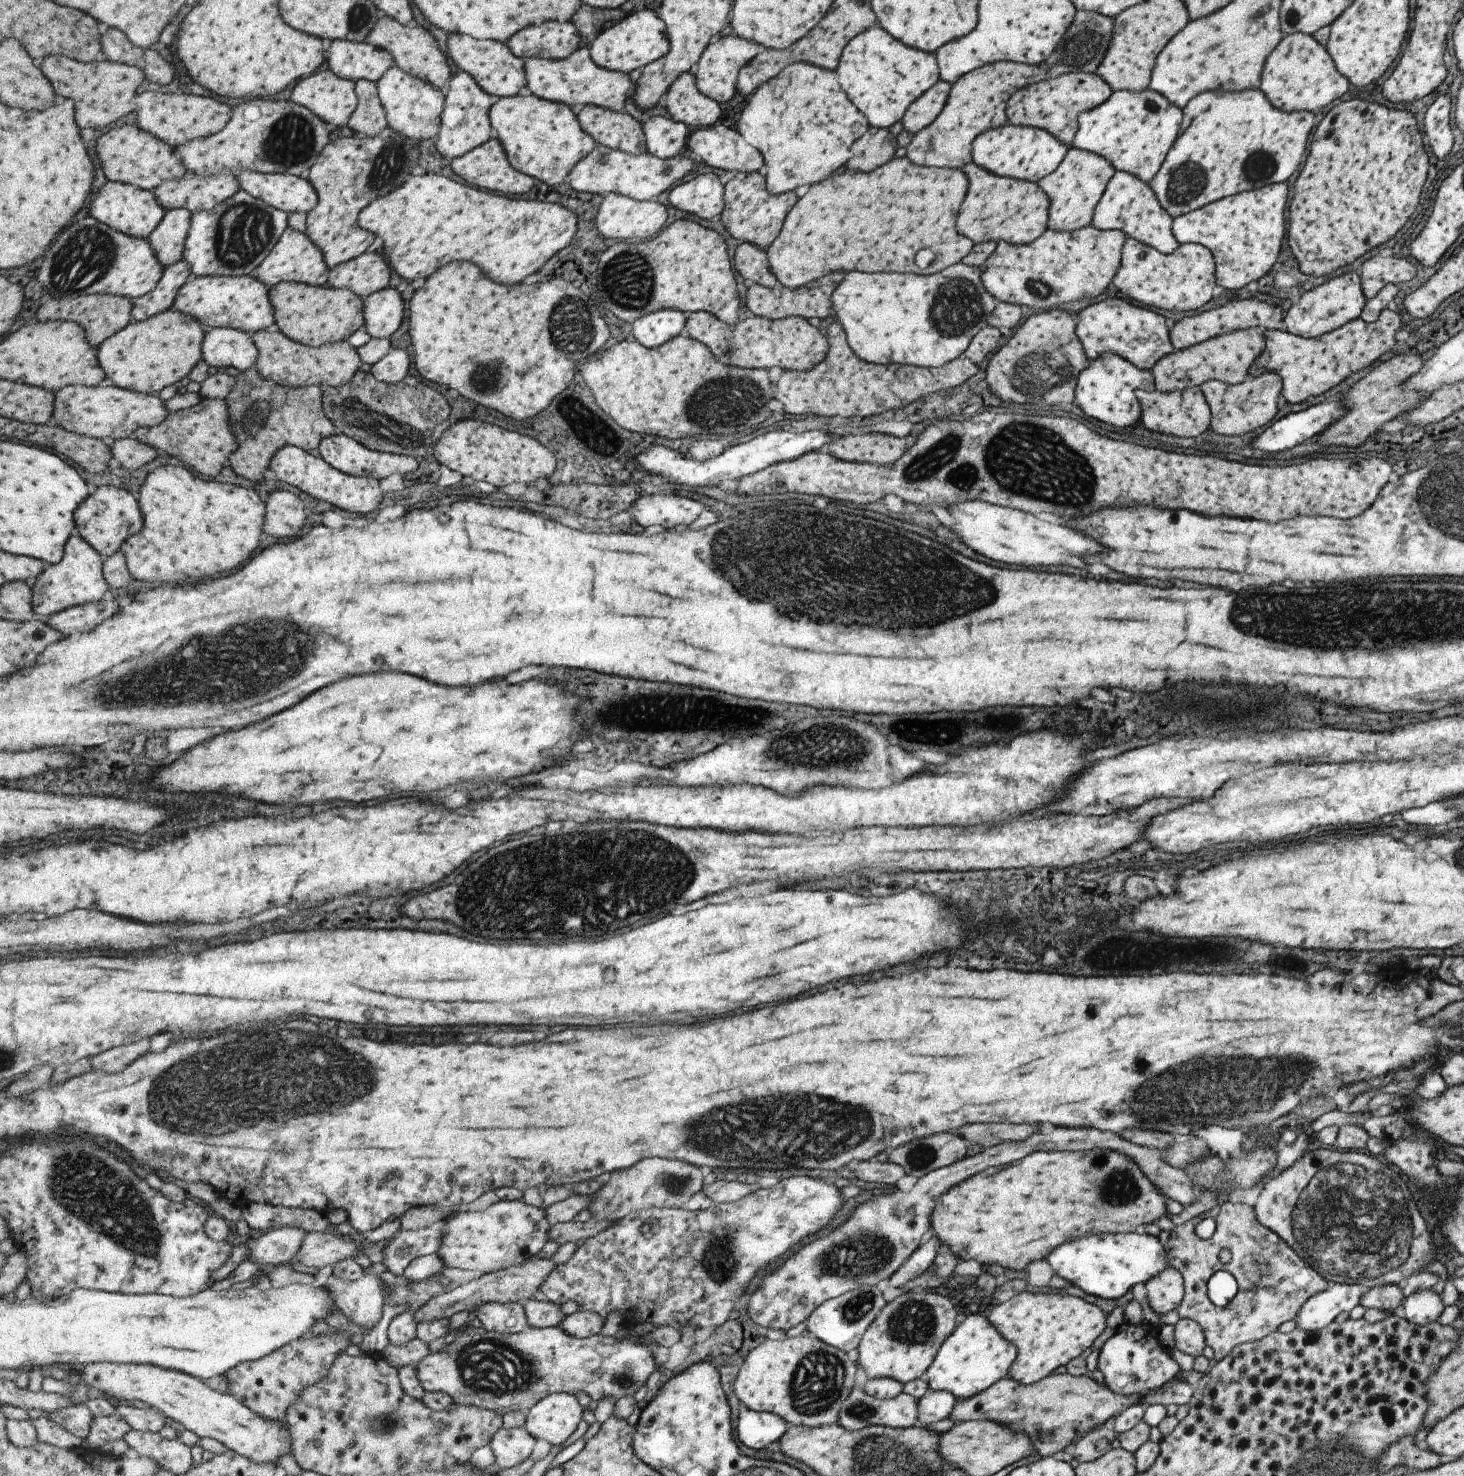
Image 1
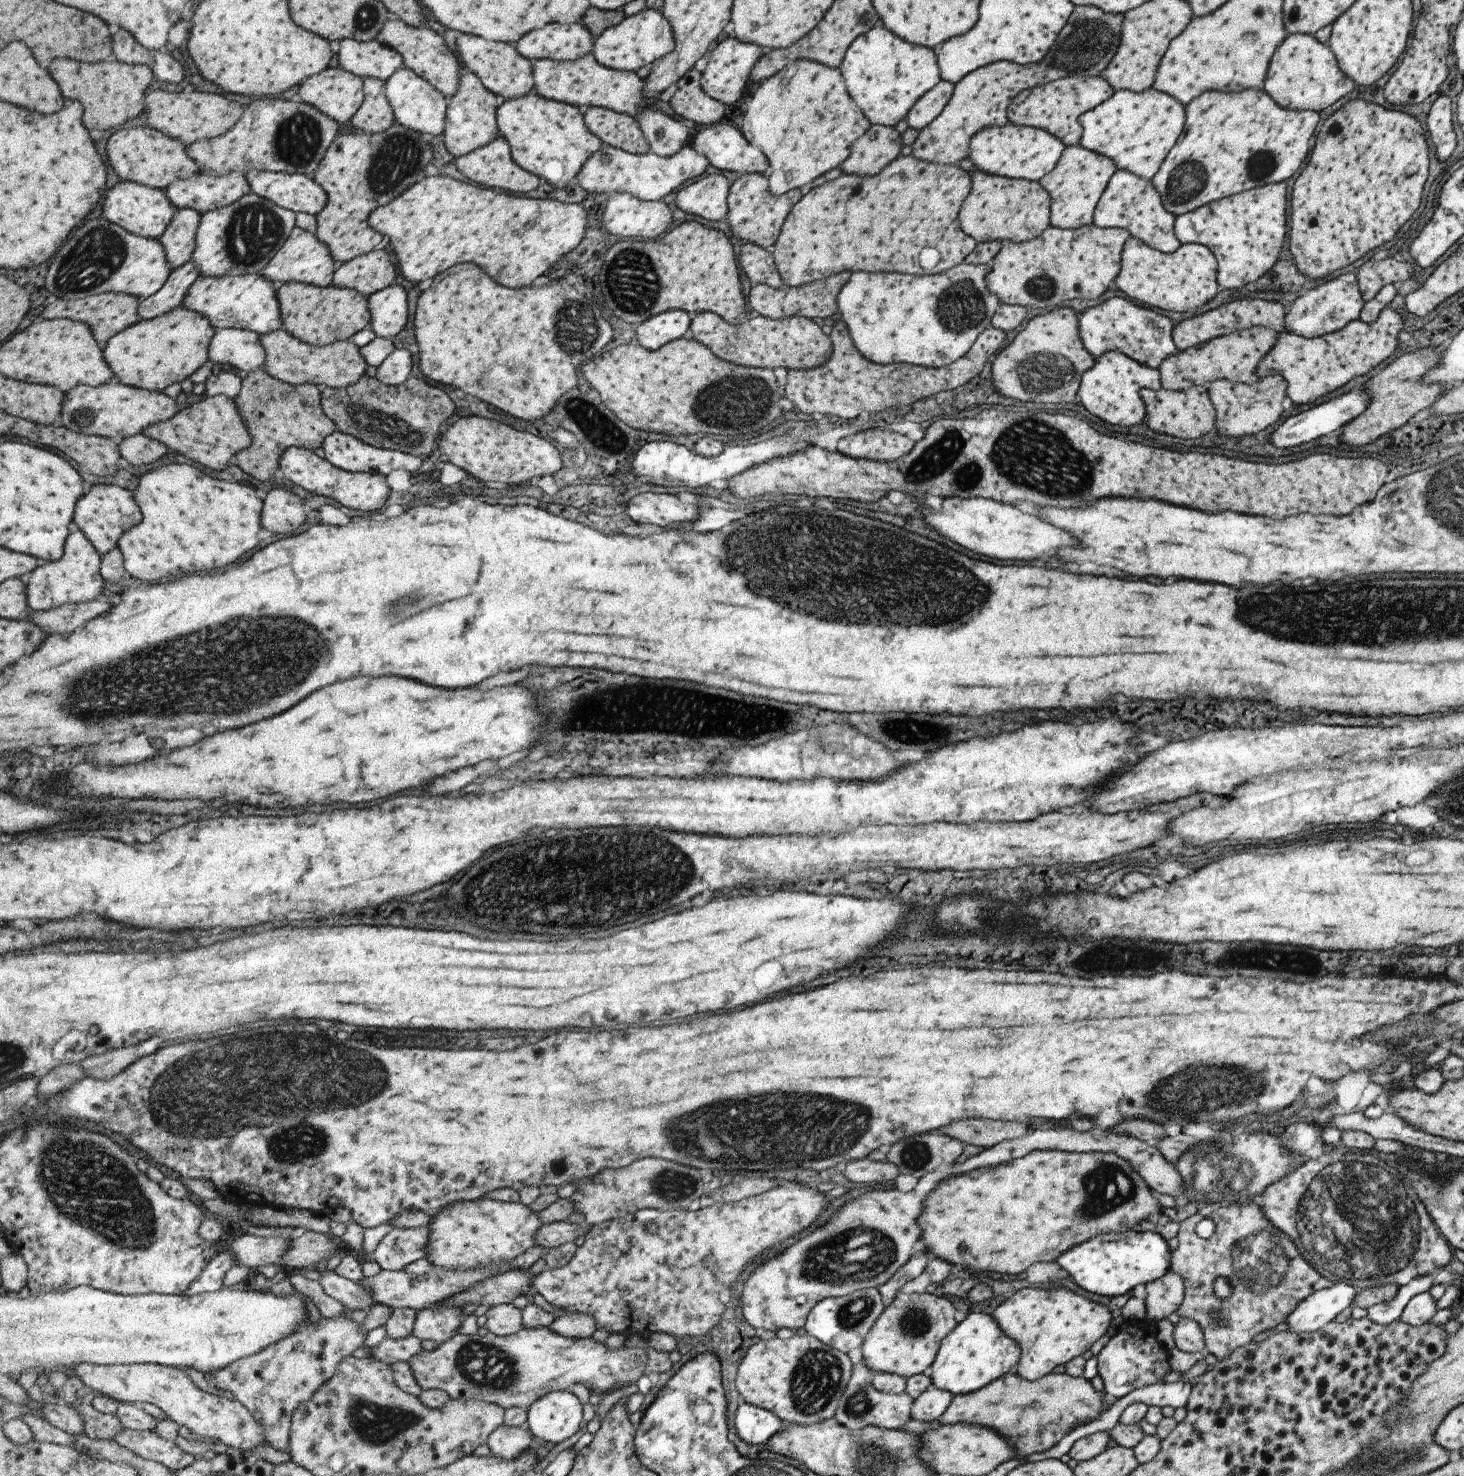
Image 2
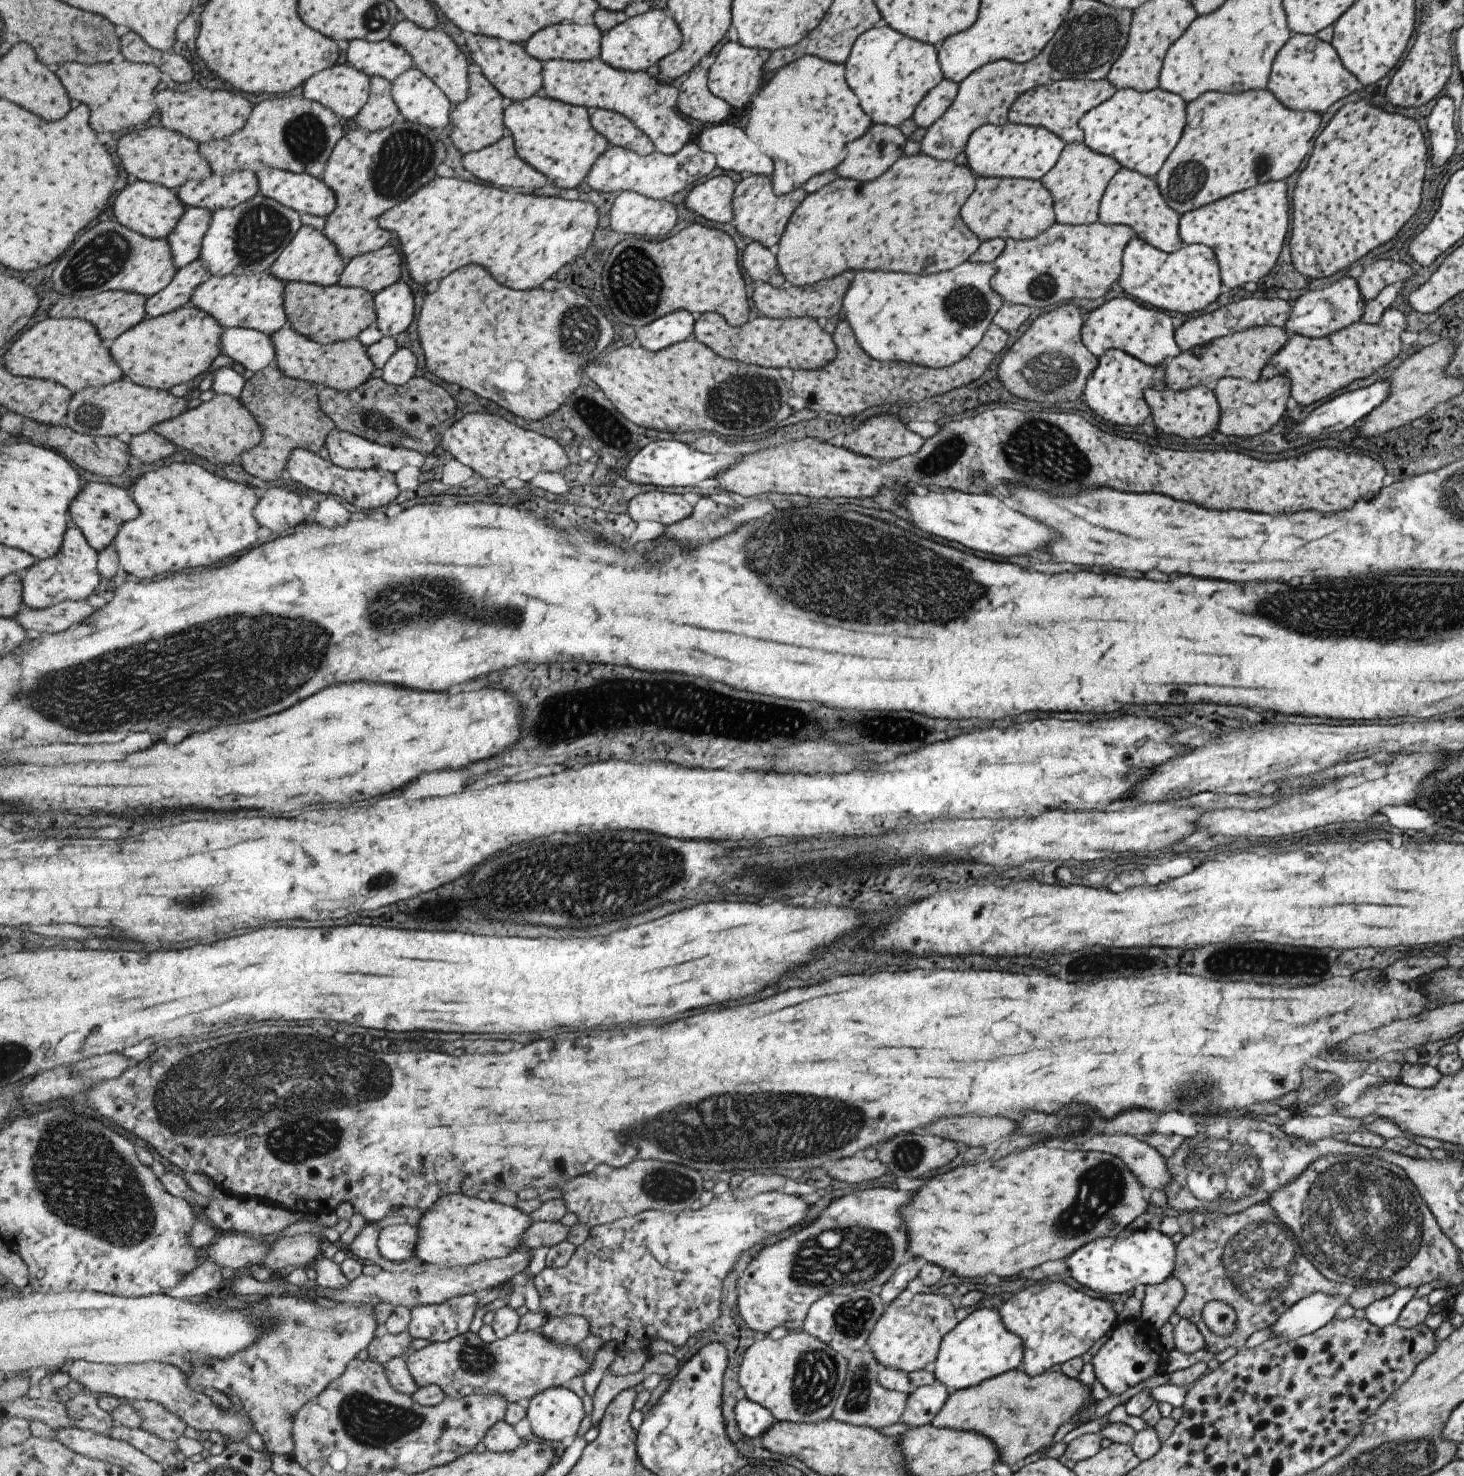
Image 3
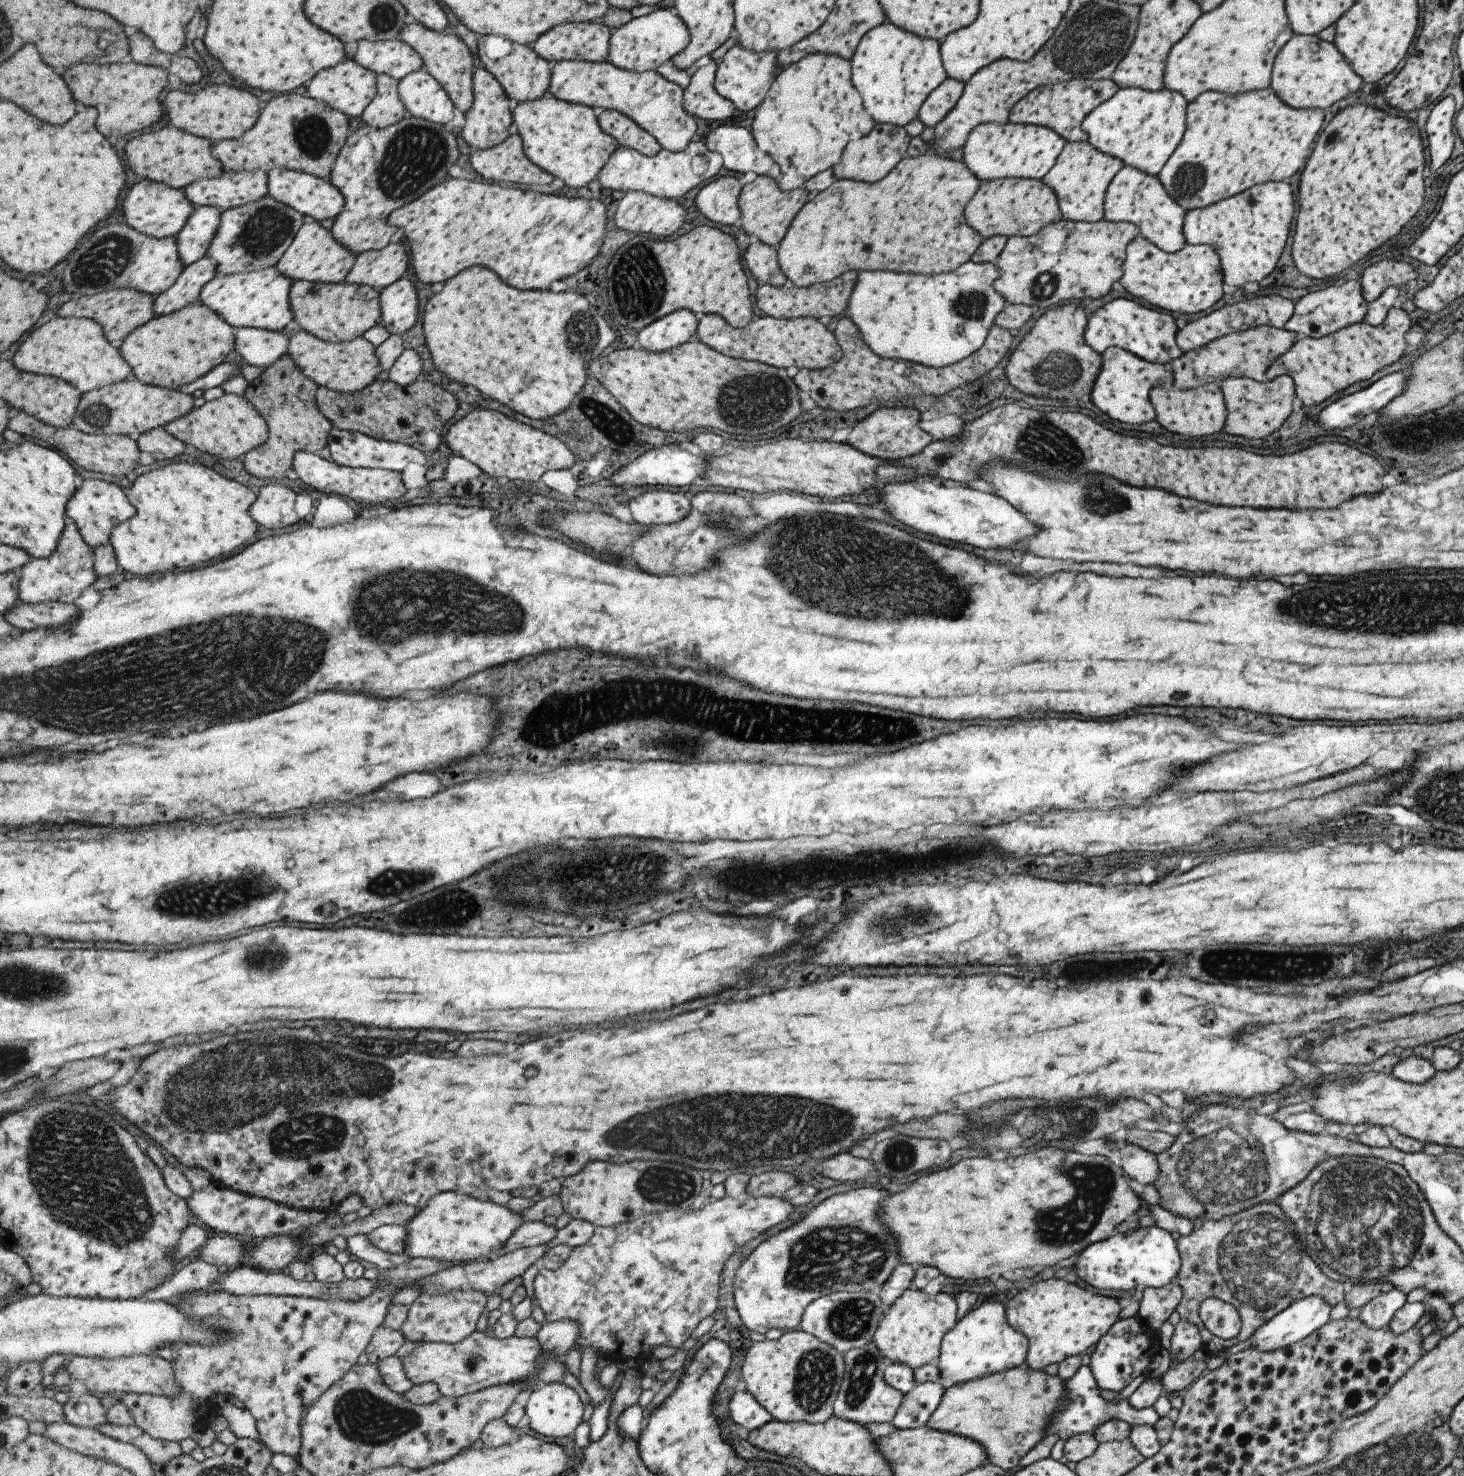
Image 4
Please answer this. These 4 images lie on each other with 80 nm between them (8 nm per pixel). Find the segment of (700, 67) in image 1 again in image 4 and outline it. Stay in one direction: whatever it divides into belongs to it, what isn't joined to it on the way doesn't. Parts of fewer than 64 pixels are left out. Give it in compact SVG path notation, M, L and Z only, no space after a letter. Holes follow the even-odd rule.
M741 45L731 47L716 65L714 87L719 96L725 97L734 104L734 108L741 112L754 110L764 99L767 88L775 80L780 67L776 64L776 51L753 52L744 49Z

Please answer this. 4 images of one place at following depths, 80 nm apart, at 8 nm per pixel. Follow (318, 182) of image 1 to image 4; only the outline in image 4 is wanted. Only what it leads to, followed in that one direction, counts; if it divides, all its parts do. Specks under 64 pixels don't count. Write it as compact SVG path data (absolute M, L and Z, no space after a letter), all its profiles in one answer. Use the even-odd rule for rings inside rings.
M410 115L384 129L369 125L357 129L345 143L331 175L331 182L346 196L345 210L331 228L333 236L357 256L388 247L399 230L389 224L389 216L451 176L451 168L461 158L459 137L444 124Z

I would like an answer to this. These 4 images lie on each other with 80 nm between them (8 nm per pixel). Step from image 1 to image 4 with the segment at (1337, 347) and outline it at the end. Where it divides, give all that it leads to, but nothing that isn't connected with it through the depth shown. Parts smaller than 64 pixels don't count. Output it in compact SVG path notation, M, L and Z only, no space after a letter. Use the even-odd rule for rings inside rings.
M1392 307L1387 312L1384 322L1375 327L1362 321L1361 323L1344 327L1335 333L1317 339L1298 336L1296 342L1289 350L1282 356L1279 356L1267 368L1265 380L1275 379L1279 375L1289 376L1294 383L1294 396L1303 402L1303 406L1319 404L1319 402L1327 400L1327 398L1333 396L1336 392L1341 392L1341 390L1355 384L1355 382L1369 380L1377 371L1397 361L1405 350L1406 343L1403 335L1409 331L1410 325L1409 316L1403 310Z

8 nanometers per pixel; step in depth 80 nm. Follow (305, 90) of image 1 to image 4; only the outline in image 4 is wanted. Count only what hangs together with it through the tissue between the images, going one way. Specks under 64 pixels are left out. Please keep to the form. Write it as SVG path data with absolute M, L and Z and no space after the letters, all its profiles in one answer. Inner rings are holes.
M355 59L343 60L336 67L320 72L308 85L306 94L325 101L336 109L341 109L348 116L362 116L365 109L376 98L378 91L378 75L371 69L365 68Z

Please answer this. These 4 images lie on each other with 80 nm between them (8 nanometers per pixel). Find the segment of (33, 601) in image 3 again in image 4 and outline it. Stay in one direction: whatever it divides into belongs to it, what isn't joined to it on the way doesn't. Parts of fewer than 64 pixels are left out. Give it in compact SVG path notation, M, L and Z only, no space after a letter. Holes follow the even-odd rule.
M69 519L61 535L57 550L45 558L32 557L29 563L22 566L19 571L20 599L27 604L53 600L75 602L81 596L81 592L97 580L95 560L95 550L84 539L76 522Z

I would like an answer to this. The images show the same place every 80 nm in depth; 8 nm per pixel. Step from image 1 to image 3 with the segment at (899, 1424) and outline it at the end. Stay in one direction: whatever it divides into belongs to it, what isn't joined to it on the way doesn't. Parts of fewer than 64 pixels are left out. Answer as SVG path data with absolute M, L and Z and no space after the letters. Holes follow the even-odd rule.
M863 1348L851 1353L847 1360L847 1372L842 1387L832 1408L832 1417L838 1423L851 1423L855 1426L876 1429L899 1422L907 1395L883 1388L877 1382L878 1374L879 1370L876 1367L873 1353L869 1349Z

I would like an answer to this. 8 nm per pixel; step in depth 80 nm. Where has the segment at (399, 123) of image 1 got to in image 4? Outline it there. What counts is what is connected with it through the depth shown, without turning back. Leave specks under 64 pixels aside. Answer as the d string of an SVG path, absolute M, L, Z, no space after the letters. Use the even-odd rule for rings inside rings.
M427 69L401 79L399 90L410 116L439 124L449 124L455 118L452 96Z

